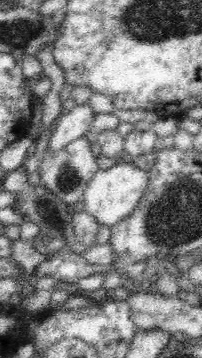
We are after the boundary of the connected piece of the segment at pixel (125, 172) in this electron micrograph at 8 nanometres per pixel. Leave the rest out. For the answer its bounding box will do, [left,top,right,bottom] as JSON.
[83,162,147,228]

